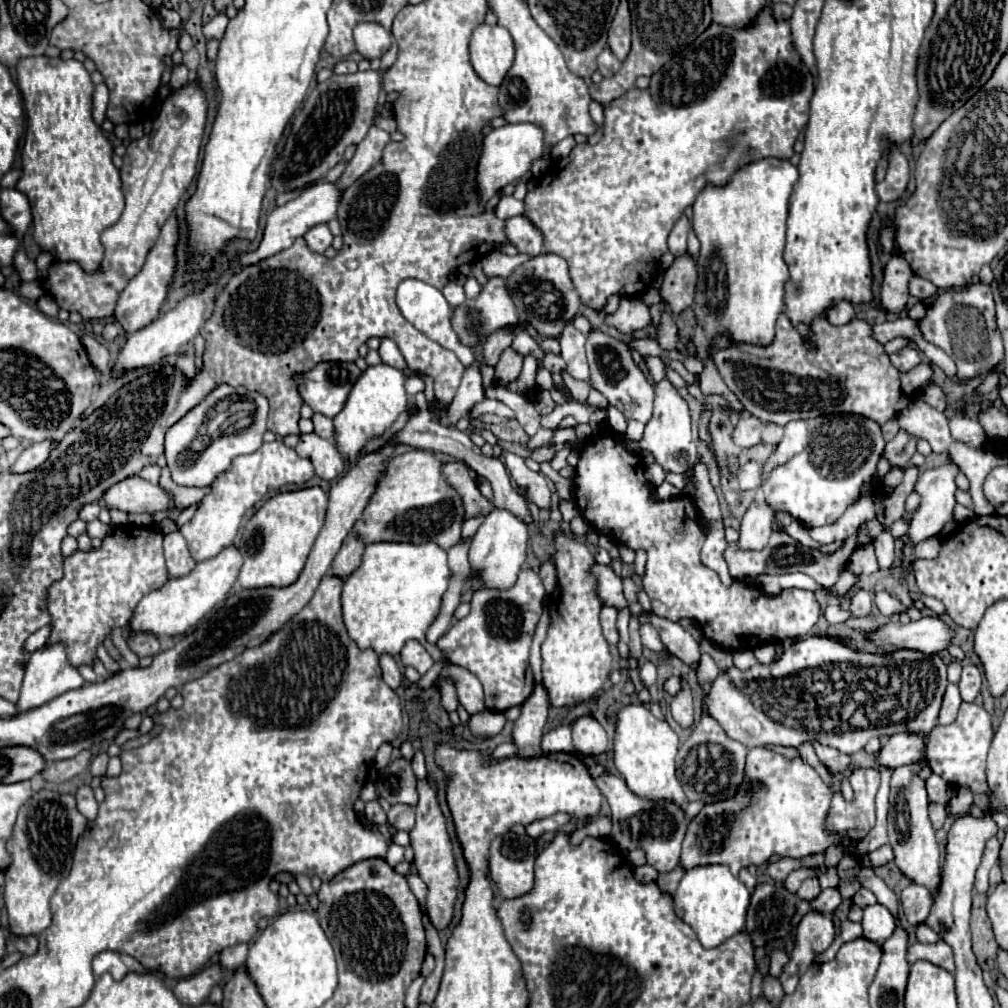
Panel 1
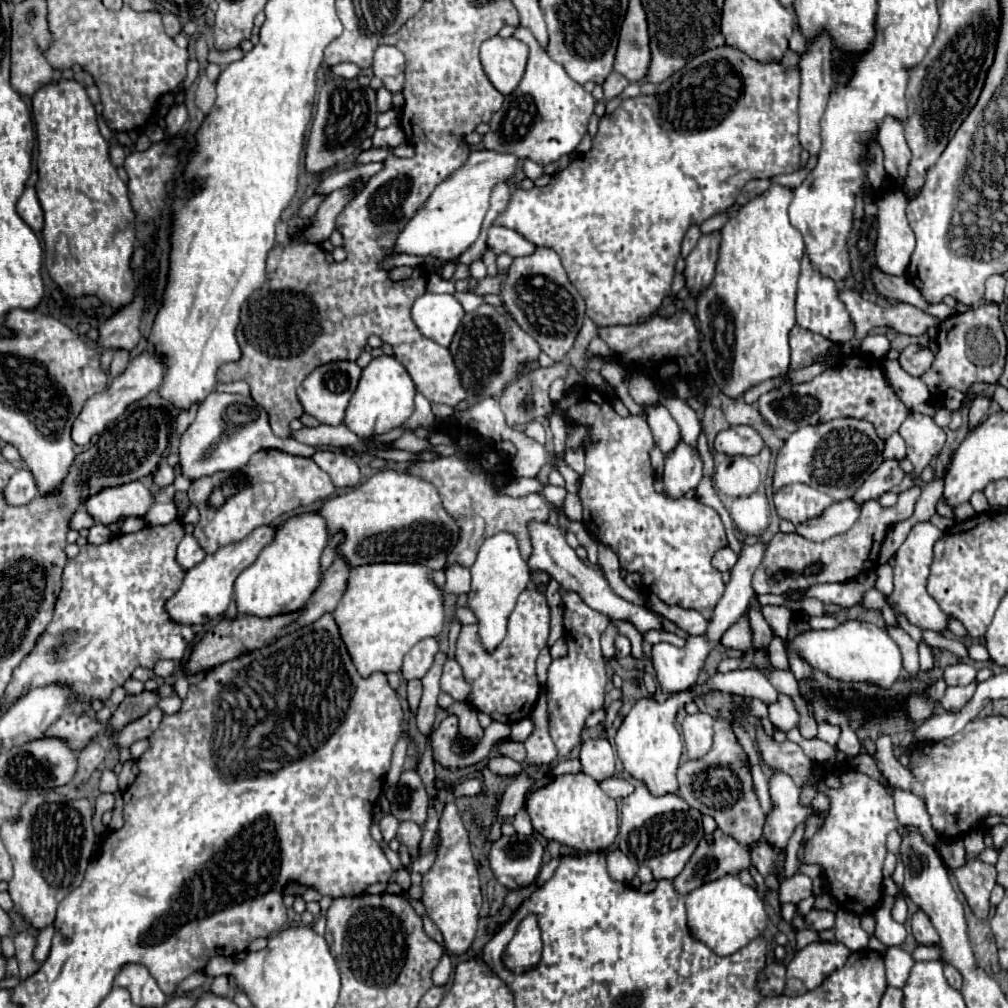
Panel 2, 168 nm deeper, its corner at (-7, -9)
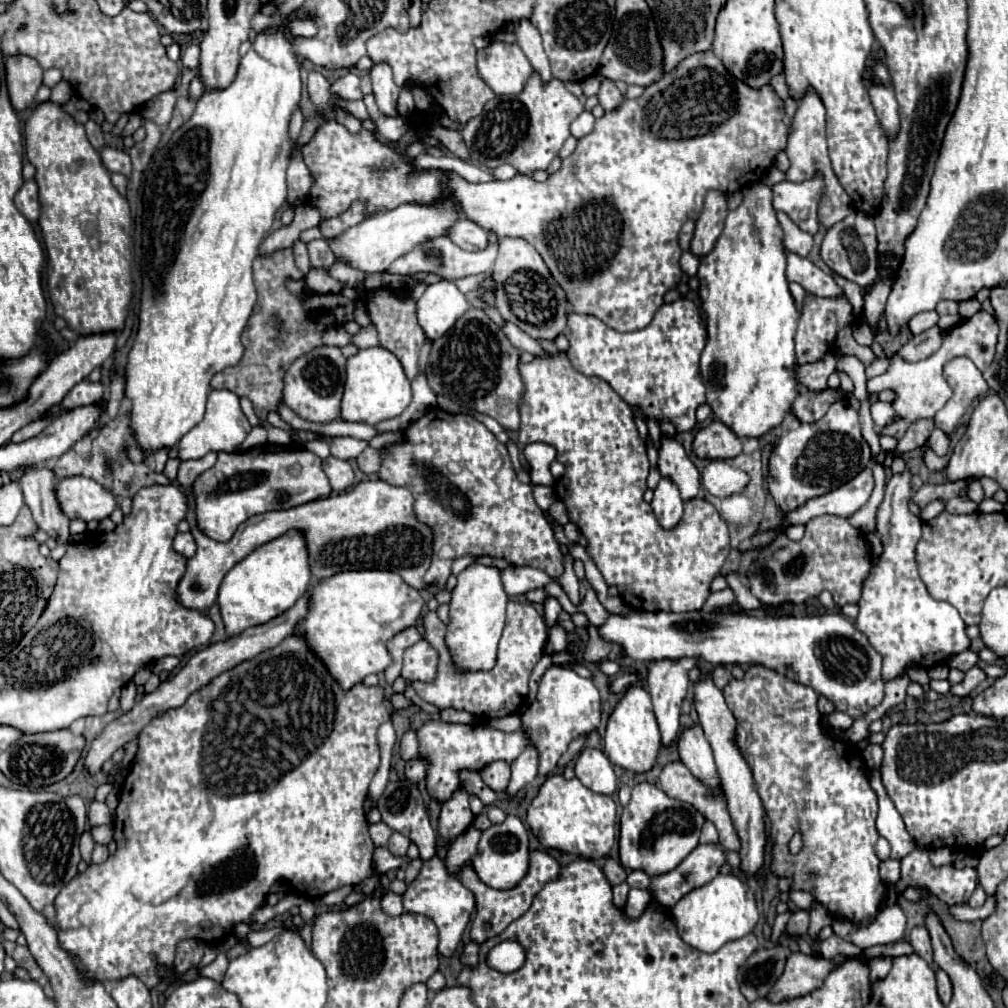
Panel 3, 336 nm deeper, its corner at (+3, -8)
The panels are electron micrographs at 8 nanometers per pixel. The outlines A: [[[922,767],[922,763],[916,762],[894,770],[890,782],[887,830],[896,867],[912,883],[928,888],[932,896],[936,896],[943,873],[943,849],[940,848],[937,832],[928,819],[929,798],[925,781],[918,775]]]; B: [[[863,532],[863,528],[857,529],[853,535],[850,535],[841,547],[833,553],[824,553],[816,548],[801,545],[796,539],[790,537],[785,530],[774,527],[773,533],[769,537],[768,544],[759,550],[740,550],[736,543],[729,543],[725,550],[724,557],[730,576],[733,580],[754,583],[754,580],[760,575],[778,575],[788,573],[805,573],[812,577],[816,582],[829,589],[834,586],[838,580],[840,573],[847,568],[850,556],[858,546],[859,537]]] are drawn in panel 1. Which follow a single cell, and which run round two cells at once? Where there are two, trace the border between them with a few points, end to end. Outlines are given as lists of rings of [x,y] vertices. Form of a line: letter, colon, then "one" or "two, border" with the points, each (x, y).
A: one
B: one

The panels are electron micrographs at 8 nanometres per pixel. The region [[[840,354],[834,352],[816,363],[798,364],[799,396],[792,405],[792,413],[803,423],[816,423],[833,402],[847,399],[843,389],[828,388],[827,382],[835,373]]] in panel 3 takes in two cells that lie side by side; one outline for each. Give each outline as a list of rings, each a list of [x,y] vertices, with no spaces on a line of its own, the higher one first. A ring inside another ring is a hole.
[[[834,352],[816,363],[798,364],[798,381],[809,391],[822,391],[828,388],[827,382],[833,373],[835,373],[837,361],[840,354]]]
[[[798,385],[799,396],[792,405],[792,413],[803,423],[816,423],[833,402],[847,399],[848,393],[843,389],[825,388],[822,391],[809,391],[804,385]]]

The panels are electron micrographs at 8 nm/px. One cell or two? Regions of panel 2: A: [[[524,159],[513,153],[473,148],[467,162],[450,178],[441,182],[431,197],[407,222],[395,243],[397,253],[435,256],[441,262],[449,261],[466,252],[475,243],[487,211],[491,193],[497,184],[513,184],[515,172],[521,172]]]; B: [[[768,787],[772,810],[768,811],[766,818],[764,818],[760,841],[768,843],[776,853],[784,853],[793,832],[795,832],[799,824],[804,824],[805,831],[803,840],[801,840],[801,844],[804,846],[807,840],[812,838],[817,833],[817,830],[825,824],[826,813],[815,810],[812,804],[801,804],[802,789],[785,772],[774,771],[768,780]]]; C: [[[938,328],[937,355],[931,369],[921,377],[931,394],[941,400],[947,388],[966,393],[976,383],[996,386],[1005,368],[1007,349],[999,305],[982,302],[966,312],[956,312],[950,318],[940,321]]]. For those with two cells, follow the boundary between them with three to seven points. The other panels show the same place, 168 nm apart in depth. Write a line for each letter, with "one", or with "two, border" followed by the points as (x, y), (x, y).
A: one
B: one
C: one

